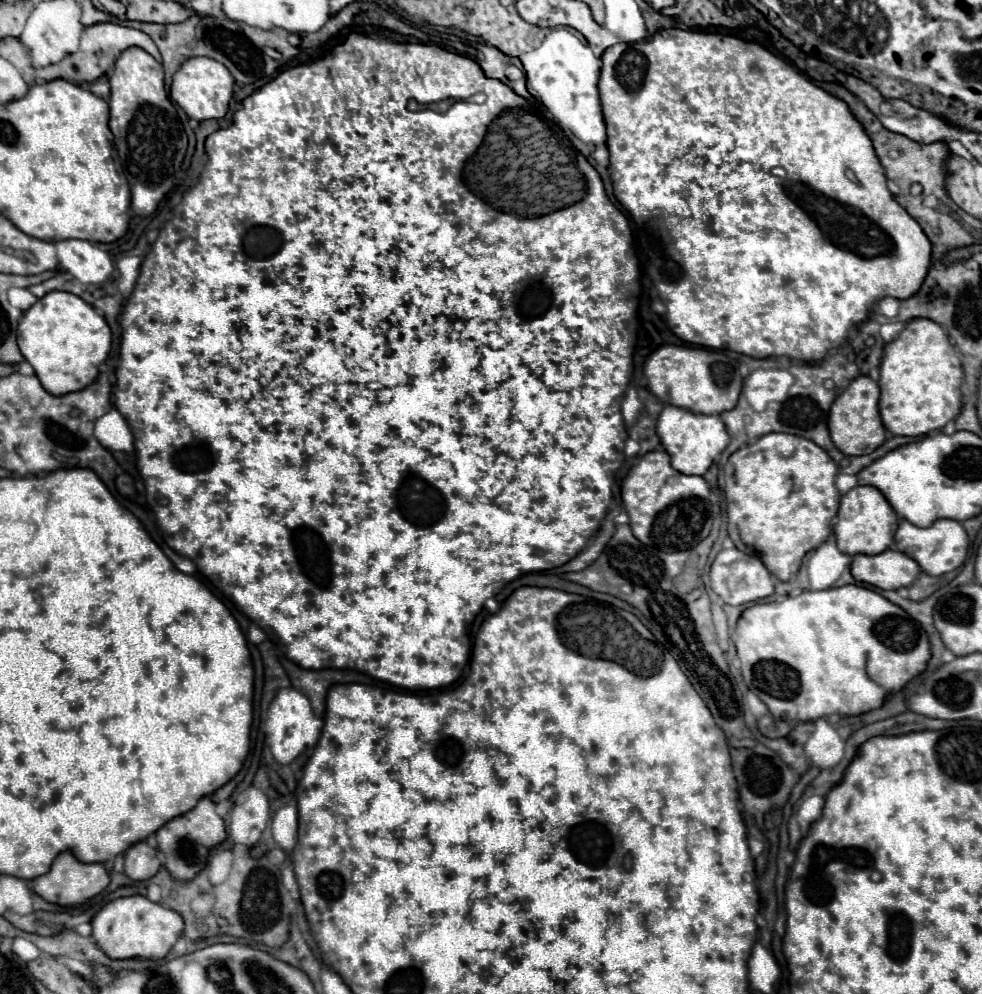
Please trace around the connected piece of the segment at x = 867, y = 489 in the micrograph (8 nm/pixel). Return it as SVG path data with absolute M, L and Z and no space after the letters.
M854 486L840 500L838 524L834 534L838 538L838 548L850 556L854 554L880 554L892 546L894 532L898 528L900 516L888 504L884 494L874 486Z

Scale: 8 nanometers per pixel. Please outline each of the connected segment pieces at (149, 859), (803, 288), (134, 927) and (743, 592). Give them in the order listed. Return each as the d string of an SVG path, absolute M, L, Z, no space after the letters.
M146 840L132 844L124 852L124 872L132 880L148 880L160 870L158 850L152 848Z
M668 28L668 30L658 30L656 34L652 34L648 40L644 42L636 42L636 44L614 44L612 48L606 48L602 54L602 72L600 72L600 82L598 82L598 92L600 92L600 102L602 102L602 112L604 112L604 122L606 122L606 134L608 134L608 150L610 150L610 178L614 184L614 196L618 198L618 202L630 212L632 216L632 224L634 224L634 238L636 238L636 250L642 258L642 264L648 272L648 276L652 278L656 290L660 292L662 302L666 302L666 310L668 310L668 326L670 330L682 338L684 342L696 344L696 346L704 346L704 348L714 348L714 350L734 350L734 352L742 352L748 354L752 358L768 358L768 356L786 356L786 358L794 358L800 362L820 362L830 350L842 346L846 342L846 334L850 326L858 326L862 320L868 318L870 314L870 306L874 302L878 302L884 296L894 296L894 298L910 298L912 294L918 292L918 288L922 286L926 274L928 274L928 266L932 262L932 250L930 250L930 240L926 238L926 234L922 232L920 224L902 208L896 204L896 200L892 198L890 190L886 188L886 176L884 176L884 168L880 166L876 152L872 148L872 142L868 138L868 134L864 132L864 128L860 126L860 122L852 116L850 108L840 100L834 98L832 94L824 92L822 88L818 88L816 84L812 84L808 78L804 78L792 64L788 64L786 60L774 56L772 52L768 52L764 46L760 46L758 42L744 42L736 36L726 36L726 34L712 34L712 32L696 32L696 30L682 30L682 28Z
M140 894L116 898L108 902L96 912L90 924L92 924L92 938L110 958L116 958L116 960L134 958L134 956L160 960L172 950L174 942L184 932L184 920L176 910L170 910Z
M724 548L710 566L710 586L726 604L738 606L768 598L774 592L774 576L762 564L758 554L748 554L738 548Z

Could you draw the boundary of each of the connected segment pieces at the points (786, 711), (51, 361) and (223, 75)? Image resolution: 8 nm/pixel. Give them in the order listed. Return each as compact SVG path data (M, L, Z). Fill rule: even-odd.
M848 584L820 592L806 590L782 602L760 602L746 608L736 624L734 644L748 688L770 708L772 716L788 722L808 722L826 714L852 716L882 706L888 692L904 688L920 674L930 658L930 642L918 622L900 606L862 585Z
M54 290L24 312L18 326L18 346L44 388L54 396L62 396L96 380L98 368L110 352L112 332L106 320L80 296Z
M194 56L188 58L178 72L172 76L172 86L170 86L170 98L190 116L196 120L208 120L208 118L222 118L228 110L228 102L232 98L232 88L234 88L234 78L224 68L224 64L206 58L206 56Z

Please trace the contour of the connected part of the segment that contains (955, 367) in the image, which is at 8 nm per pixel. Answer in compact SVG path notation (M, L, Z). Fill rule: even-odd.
M912 318L904 330L884 346L880 362L880 416L884 426L896 436L926 436L932 430L944 428L948 420L954 420L962 410L962 364L940 324L928 318Z

